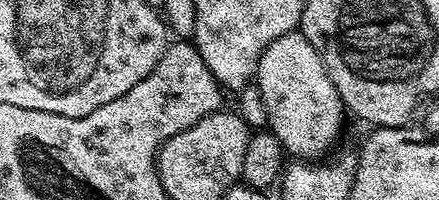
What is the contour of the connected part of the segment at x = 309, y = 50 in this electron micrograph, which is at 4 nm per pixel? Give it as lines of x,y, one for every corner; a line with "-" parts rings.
298,30
290,31
261,53
254,78
265,101
267,127
281,141
284,152
299,161
322,160
343,131
345,108
317,49

